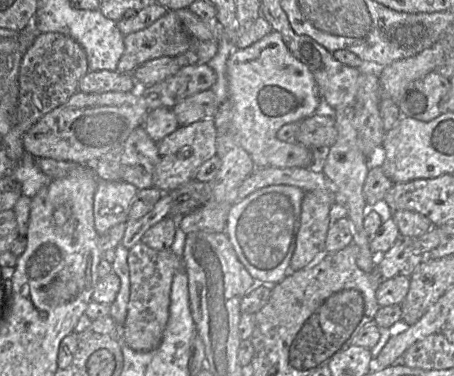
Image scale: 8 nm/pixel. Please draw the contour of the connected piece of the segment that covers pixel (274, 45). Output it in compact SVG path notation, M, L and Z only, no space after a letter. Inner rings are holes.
M272 31L262 37L260 40L254 42L248 47L245 48L234 48L232 53L230 54L227 60L227 79L228 79L228 98L231 100L232 103L232 125L233 125L233 135L237 143L250 155L252 161L254 162L255 167L278 167L278 168L288 168L288 167L301 167L306 168L310 167L313 164L313 155L312 149L307 148L303 144L300 144L296 141L280 141L276 137L277 130L283 126L284 124L291 123L291 122L300 122L304 118L314 114L317 111L326 110L323 106L319 90L316 85L316 82L307 69L307 67L301 63L298 59L296 59L287 46L285 45L282 36L277 31Z

